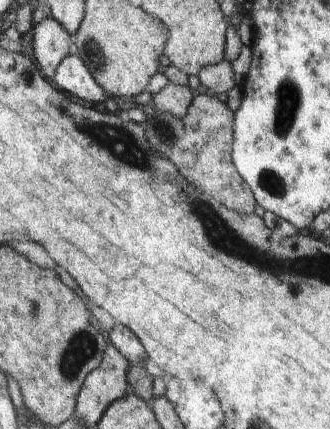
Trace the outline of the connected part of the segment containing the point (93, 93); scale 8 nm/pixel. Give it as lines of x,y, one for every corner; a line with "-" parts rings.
71,52
60,64
54,74
54,82
64,92
77,96
86,102
106,102
104,89
90,76
88,68
80,57

